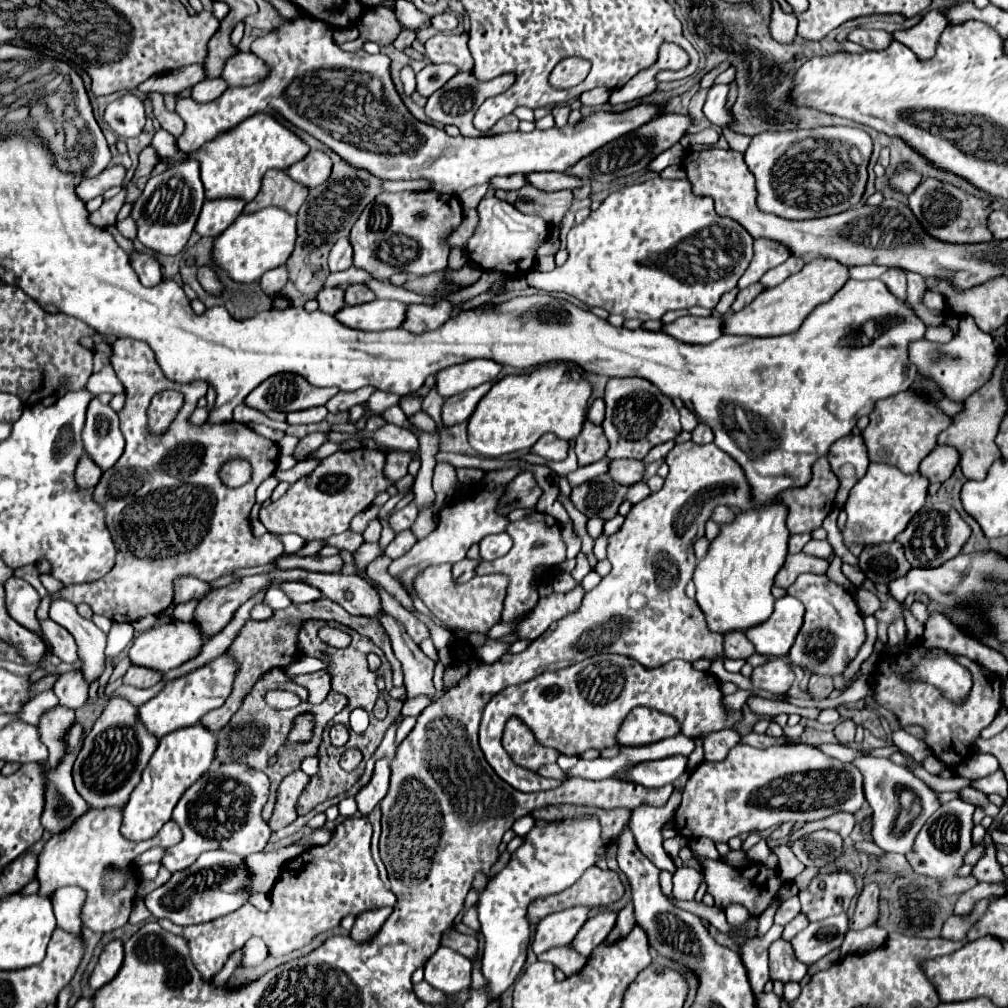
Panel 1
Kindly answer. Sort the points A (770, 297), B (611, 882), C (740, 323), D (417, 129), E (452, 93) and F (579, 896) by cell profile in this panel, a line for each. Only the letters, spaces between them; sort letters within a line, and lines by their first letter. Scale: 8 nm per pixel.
A C
B F
D
E

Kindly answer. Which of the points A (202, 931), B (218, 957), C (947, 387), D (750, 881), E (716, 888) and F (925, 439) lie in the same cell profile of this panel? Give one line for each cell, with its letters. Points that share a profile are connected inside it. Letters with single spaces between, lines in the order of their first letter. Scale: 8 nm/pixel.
A B
C
D E
F

